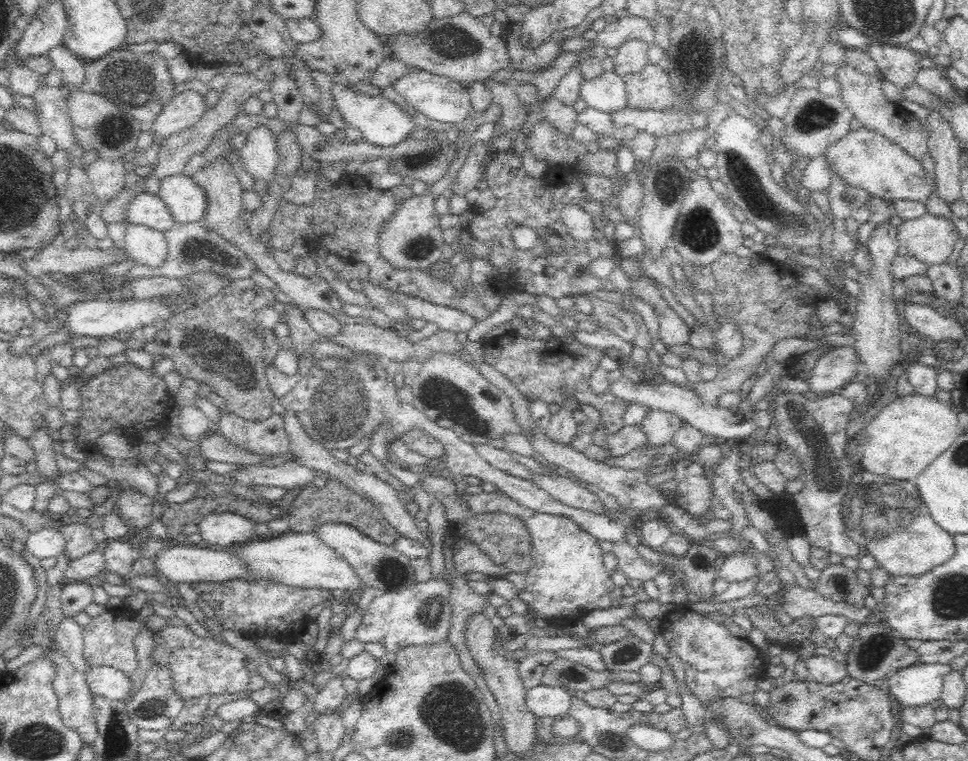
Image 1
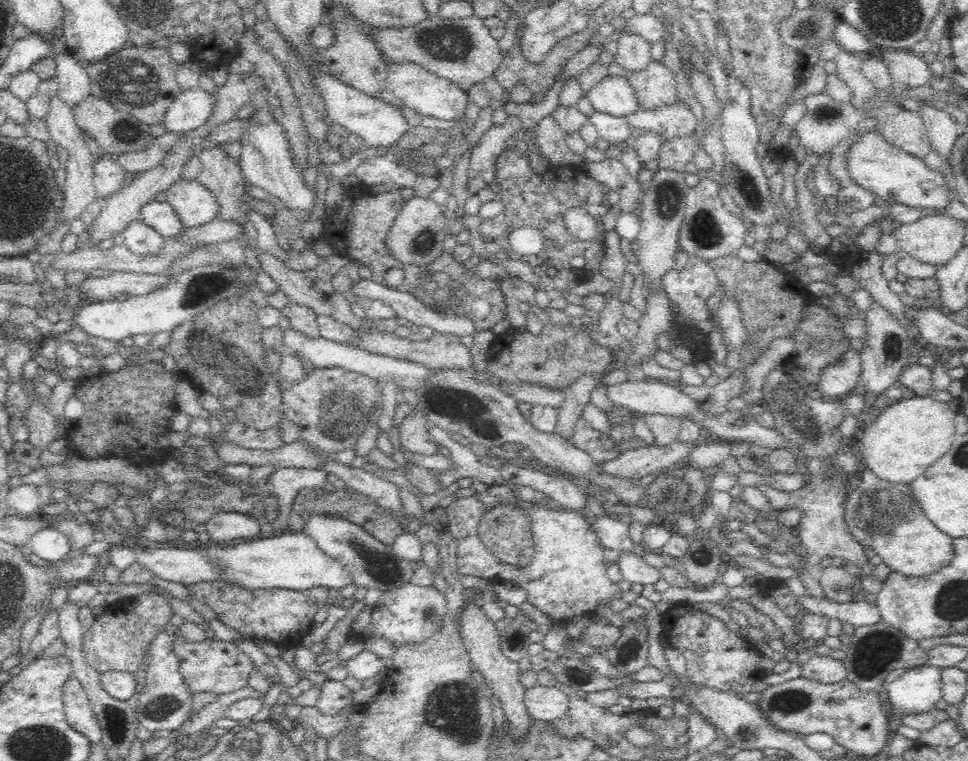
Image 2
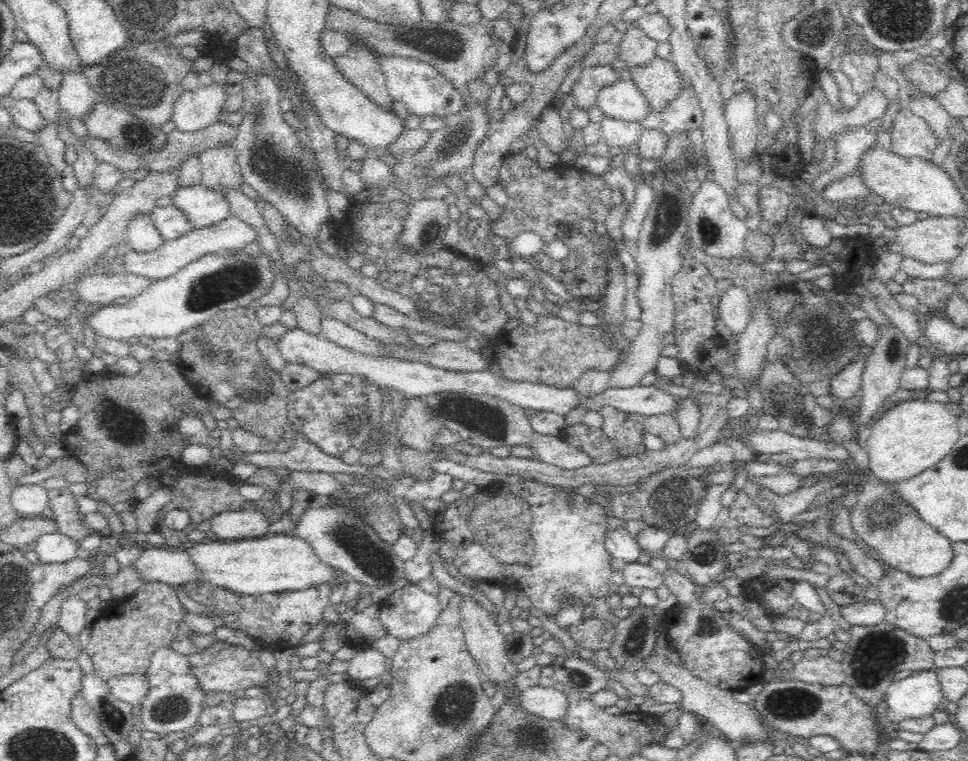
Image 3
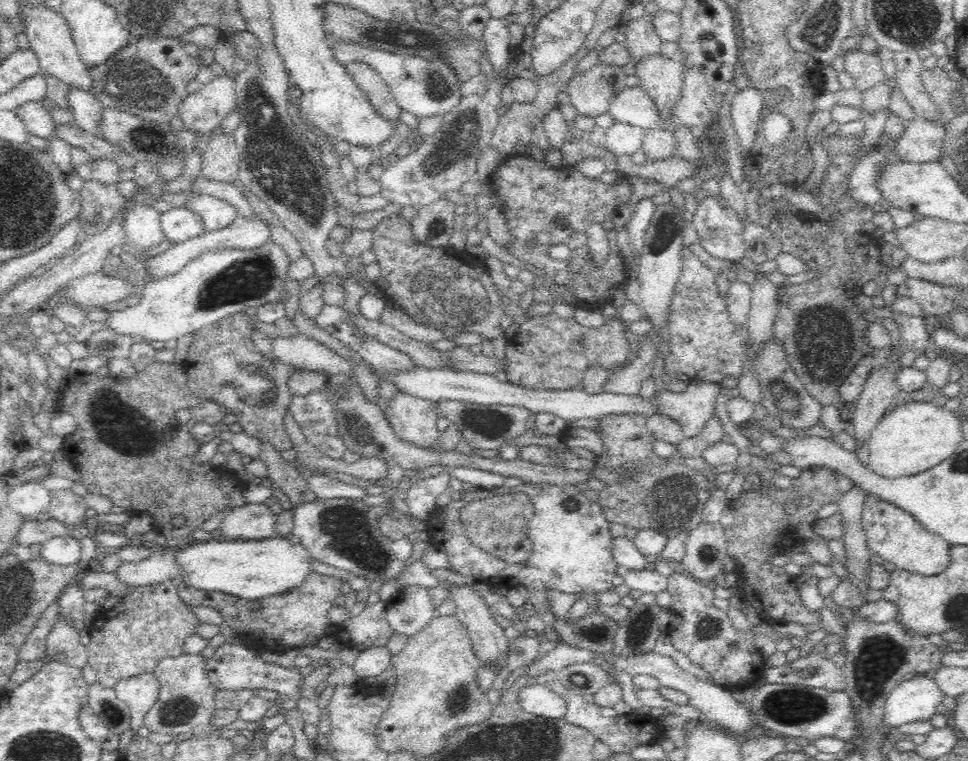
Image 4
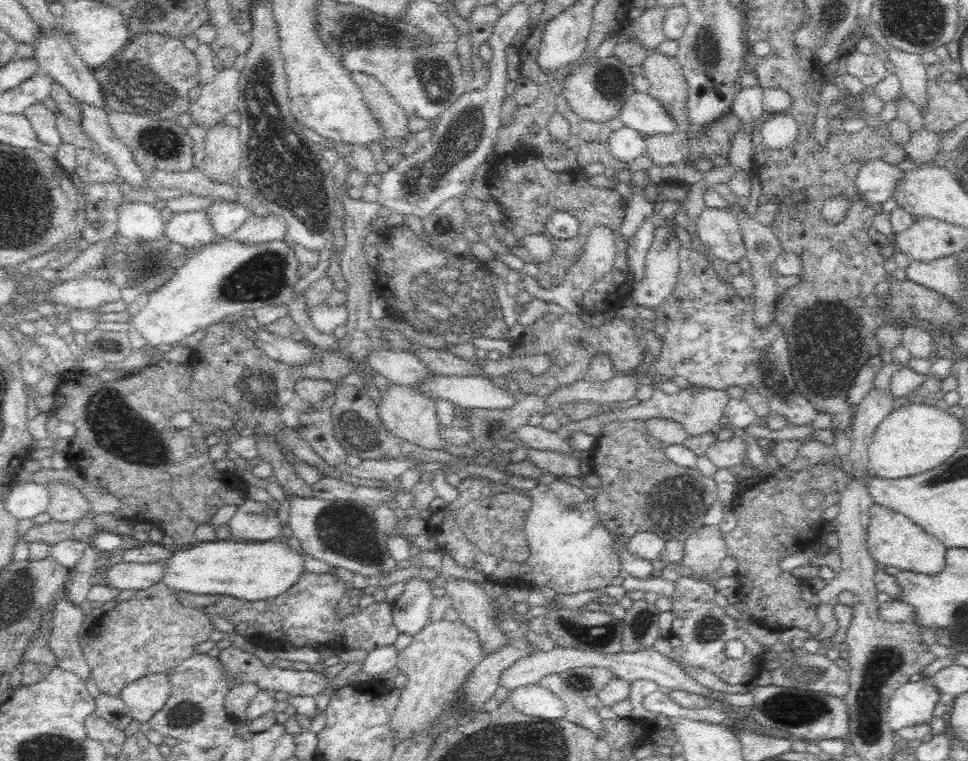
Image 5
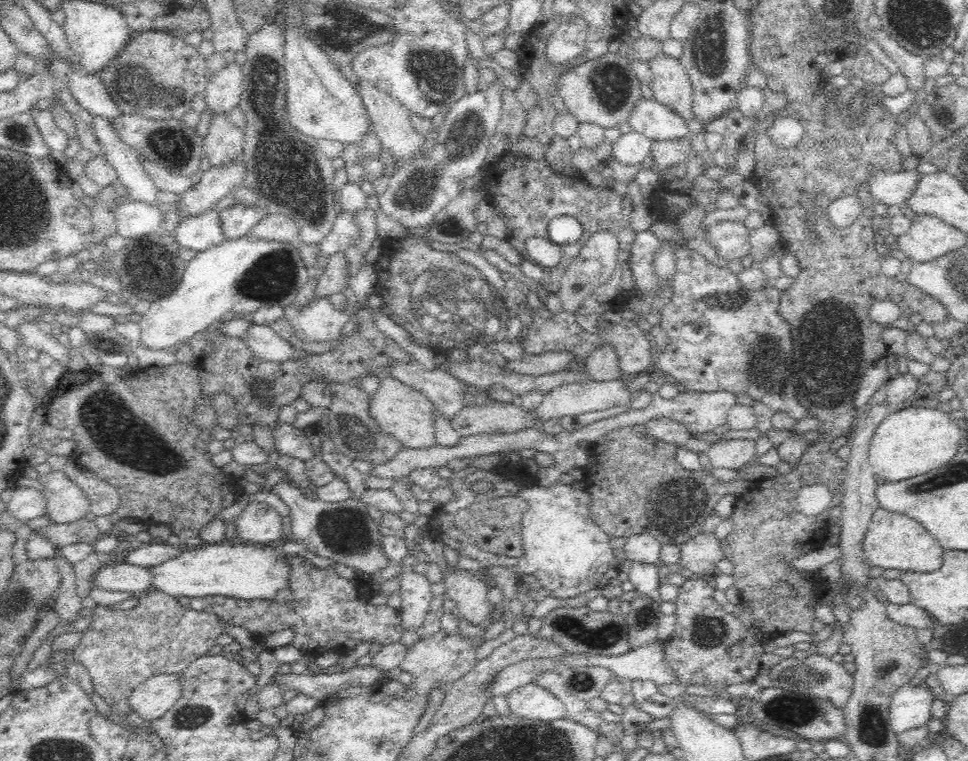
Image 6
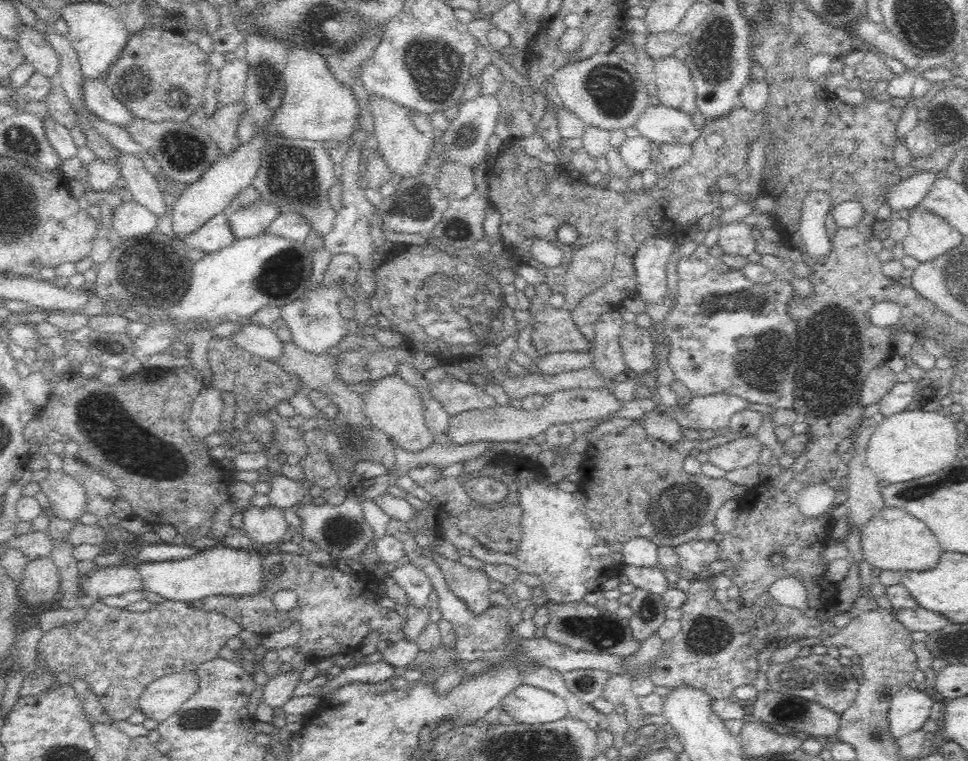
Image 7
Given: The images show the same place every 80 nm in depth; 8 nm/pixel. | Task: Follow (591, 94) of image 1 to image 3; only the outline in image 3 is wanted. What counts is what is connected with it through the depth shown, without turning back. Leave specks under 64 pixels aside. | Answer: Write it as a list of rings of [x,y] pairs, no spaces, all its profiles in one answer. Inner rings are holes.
[[[620,79],[604,87],[597,104],[606,117],[618,121],[642,124],[650,116],[650,103],[633,81]]]

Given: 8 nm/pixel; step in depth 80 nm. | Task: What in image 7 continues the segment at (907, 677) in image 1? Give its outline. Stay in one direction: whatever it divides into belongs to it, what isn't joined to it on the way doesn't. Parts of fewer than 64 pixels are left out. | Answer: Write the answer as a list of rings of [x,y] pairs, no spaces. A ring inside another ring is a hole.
[[[905,687],[894,696],[888,709],[887,719],[890,735],[896,742],[903,736],[922,729],[922,725],[928,720],[932,704],[931,692],[923,687],[916,690]]]

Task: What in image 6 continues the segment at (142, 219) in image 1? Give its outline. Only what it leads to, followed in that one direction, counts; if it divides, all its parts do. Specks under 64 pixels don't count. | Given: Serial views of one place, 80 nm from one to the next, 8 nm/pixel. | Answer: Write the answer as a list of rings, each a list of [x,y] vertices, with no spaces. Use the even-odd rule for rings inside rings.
[[[206,212],[200,218],[190,218],[180,223],[174,230],[181,248],[204,252],[209,248],[224,244],[229,239],[224,234],[219,212]]]

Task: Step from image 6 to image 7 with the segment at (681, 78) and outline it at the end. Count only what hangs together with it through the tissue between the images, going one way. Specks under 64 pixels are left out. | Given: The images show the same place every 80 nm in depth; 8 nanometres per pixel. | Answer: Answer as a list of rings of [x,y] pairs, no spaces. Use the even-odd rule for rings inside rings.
[[[675,55],[654,60],[656,97],[660,104],[685,112],[689,116],[697,111],[697,92],[688,65]]]

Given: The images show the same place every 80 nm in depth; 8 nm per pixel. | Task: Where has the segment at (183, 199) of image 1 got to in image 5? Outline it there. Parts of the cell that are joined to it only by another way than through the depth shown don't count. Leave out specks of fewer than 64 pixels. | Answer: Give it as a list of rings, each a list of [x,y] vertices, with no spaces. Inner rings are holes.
[[[215,202],[213,206],[208,206],[205,212],[208,213],[217,236],[222,239],[230,238],[234,231],[255,216],[248,208],[234,202]]]

